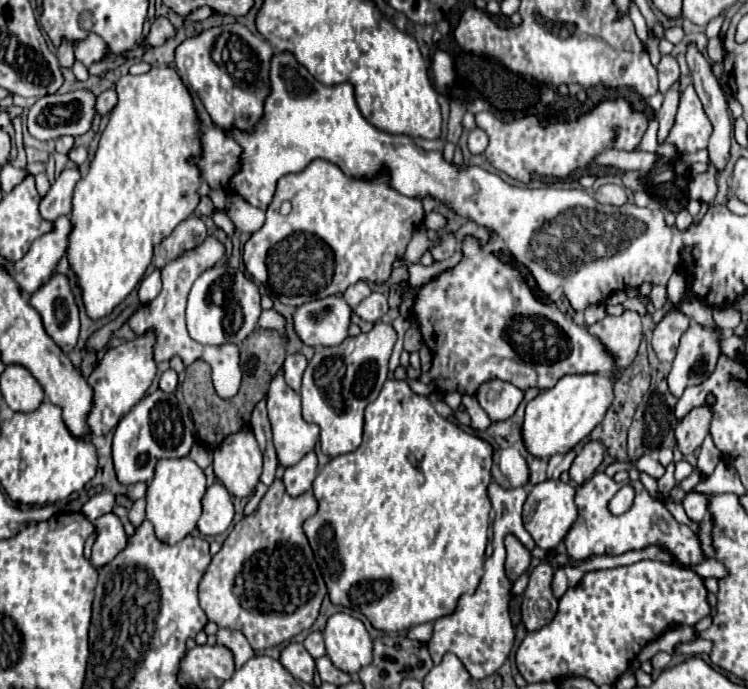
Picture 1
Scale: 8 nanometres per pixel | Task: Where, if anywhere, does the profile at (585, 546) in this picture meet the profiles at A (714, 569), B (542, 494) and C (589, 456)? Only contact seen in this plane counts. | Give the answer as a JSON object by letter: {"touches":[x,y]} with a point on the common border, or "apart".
{"A":{"touches":[691,564]},"B":{"touches":[576,515]},"C":{"touches":[588,479]}}

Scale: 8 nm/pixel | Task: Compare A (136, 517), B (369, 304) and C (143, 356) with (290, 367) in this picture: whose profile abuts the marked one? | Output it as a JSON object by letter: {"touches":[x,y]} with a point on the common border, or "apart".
{"A":"apart","B":"apart","C":"apart"}

